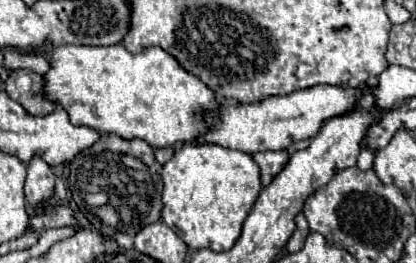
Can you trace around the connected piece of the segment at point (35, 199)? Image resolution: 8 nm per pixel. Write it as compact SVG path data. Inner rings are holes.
M35 156L27 164L27 180L25 180L25 198L29 206L41 206L43 200L55 196L55 174L39 156Z

